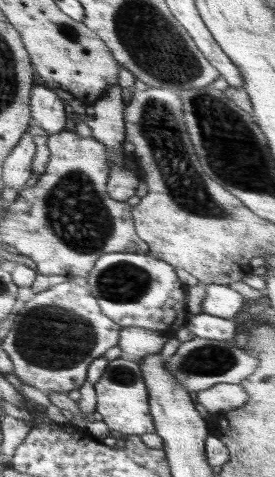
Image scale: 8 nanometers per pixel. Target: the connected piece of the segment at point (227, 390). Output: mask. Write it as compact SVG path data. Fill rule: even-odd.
M216 384L207 390L202 390L196 396L198 402L210 413L228 412L249 400L247 392L240 384Z

